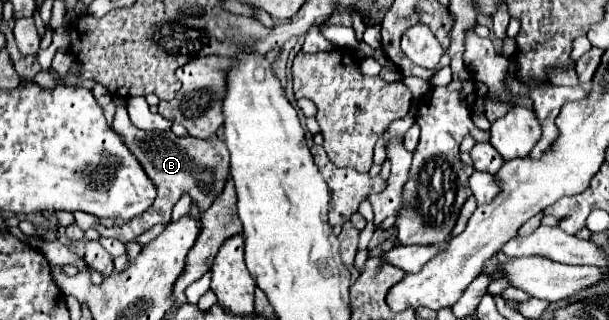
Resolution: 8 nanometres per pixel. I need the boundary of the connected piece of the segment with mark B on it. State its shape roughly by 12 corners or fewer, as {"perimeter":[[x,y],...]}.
{"perimeter":[[112,127],[158,187],[146,213],[104,231],[122,243],[168,223],[188,193],[206,211],[228,179],[218,137]]}

